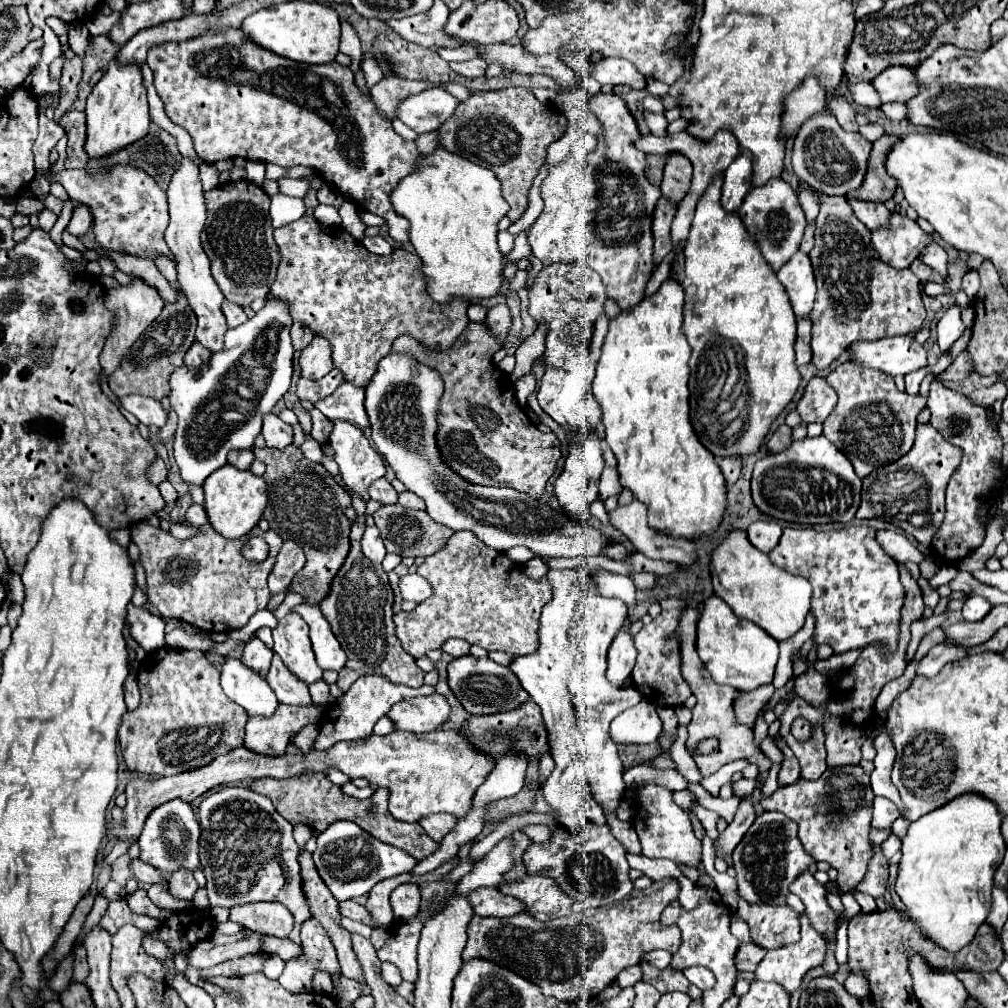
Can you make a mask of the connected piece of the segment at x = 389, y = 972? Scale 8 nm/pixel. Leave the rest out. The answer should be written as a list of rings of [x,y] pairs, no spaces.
[[[382,962],[382,978],[390,984],[390,986],[398,986],[402,982],[400,972],[396,970],[396,966],[392,966],[390,962]]]

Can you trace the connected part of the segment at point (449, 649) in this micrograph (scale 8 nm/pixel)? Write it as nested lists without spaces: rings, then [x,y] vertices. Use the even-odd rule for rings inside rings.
[[[452,638],[452,640],[446,640],[444,646],[442,646],[442,652],[446,654],[452,654],[454,658],[460,658],[460,656],[466,656],[470,654],[470,644],[466,640],[458,640],[458,638]]]

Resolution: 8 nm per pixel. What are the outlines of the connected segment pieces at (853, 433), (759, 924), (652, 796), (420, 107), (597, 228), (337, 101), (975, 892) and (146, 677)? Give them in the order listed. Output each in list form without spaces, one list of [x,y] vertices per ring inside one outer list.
[[[844,362],[844,364],[836,366],[826,376],[826,380],[838,394],[838,406],[834,408],[834,412],[824,422],[824,436],[848,456],[848,460],[852,462],[852,466],[860,478],[868,476],[870,472],[874,472],[886,464],[896,462],[898,458],[902,458],[912,448],[914,432],[916,432],[916,416],[926,406],[926,398],[900,392],[896,388],[892,376],[888,376],[880,370],[856,366],[854,362]]]
[[[738,898],[734,914],[750,926],[752,940],[766,950],[800,940],[800,912],[792,906],[756,906]]]
[[[640,786],[640,804],[634,818],[634,828],[642,842],[642,854],[648,858],[668,858],[688,866],[696,866],[702,852],[702,842],[694,836],[686,812],[674,804],[672,792],[660,786]]]
[[[430,88],[400,100],[396,116],[418,134],[434,132],[454,114],[456,104],[458,100],[442,88]]]
[[[598,92],[594,96],[586,94],[582,108],[592,110],[602,124],[602,132],[598,134],[598,146],[592,154],[588,154],[588,166],[586,166],[586,174],[594,182],[592,184],[594,188],[592,188],[592,196],[586,194],[584,202],[586,202],[586,214],[592,214],[590,230],[592,230],[592,240],[596,244],[594,252],[588,258],[588,266],[592,266],[600,274],[600,278],[606,286],[606,294],[616,298],[620,308],[630,308],[644,298],[646,284],[648,284],[652,272],[656,270],[656,264],[652,258],[652,244],[654,244],[652,210],[656,208],[656,202],[660,198],[660,186],[648,182],[646,154],[636,150],[636,146],[634,146],[636,138],[642,138],[642,134],[638,132],[636,118],[630,114],[624,98],[618,94],[612,94],[612,92],[610,94]]]
[[[234,28],[220,34],[204,34],[178,44],[168,42],[154,46],[148,50],[146,62],[154,72],[154,86],[164,100],[166,114],[172,122],[188,130],[194,140],[194,150],[204,162],[214,164],[218,160],[241,157],[278,164],[284,168],[308,166],[314,172],[320,172],[322,178],[332,188],[340,190],[346,200],[354,202],[358,210],[382,216],[394,242],[402,246],[408,244],[408,220],[390,208],[386,194],[392,192],[400,178],[412,172],[418,150],[412,140],[404,140],[392,130],[392,122],[382,112],[378,112],[372,96],[356,86],[350,68],[340,66],[338,62],[320,66],[292,62],[262,50],[244,38],[242,30]]]
[[[962,794],[952,802],[946,802],[934,814],[924,814],[912,822],[902,838],[902,860],[896,878],[896,894],[906,904],[906,914],[920,926],[920,932],[934,940],[938,946],[958,952],[972,942],[978,926],[986,920],[990,910],[990,888],[994,884],[994,872],[1000,866],[1006,850],[1006,842],[1000,834],[1000,812],[994,802],[980,798],[980,794]]]
[[[166,646],[150,652],[138,672],[138,686],[142,692],[142,702],[134,712],[124,714],[122,726],[118,728],[120,750],[130,770],[148,776],[174,776],[206,766],[216,756],[228,754],[230,750],[242,746],[244,722],[248,720],[248,714],[244,714],[242,706],[236,706],[236,702],[226,698],[220,686],[220,672],[200,650],[174,650]]]

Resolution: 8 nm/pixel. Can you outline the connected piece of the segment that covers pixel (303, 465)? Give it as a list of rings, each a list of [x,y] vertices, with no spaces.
[[[294,444],[284,450],[252,448],[252,452],[256,460],[266,464],[264,480],[268,484],[268,506],[264,510],[264,518],[270,528],[280,534],[280,538],[298,542],[306,554],[306,566],[296,574],[290,590],[300,594],[304,602],[320,606],[320,602],[330,594],[332,578],[336,578],[350,550],[348,536],[352,522],[344,516],[344,510],[352,506],[352,498],[342,486],[336,484],[322,464],[306,460]]]

